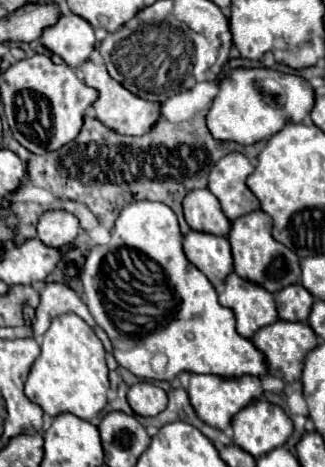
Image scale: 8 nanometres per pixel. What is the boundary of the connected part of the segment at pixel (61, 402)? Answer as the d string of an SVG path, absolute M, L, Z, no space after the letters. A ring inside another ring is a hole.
M59 315L43 335L41 355L35 359L25 381L25 395L51 417L73 413L83 421L93 421L107 405L107 371L105 349L93 329L79 315Z

